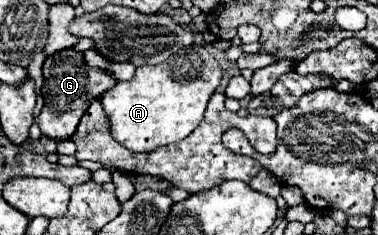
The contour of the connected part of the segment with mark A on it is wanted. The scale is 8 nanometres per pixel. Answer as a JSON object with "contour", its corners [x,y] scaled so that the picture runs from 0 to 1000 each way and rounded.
{"contour":[[[508,196],[503,213],[476,213],[471,230],[450,238],[450,255],[439,255],[418,281],[360,289],[360,315],[349,340],[307,349],[302,374],[275,391],[265,417],[275,477],[291,511],[296,587],[349,647],[402,647],[423,621],[444,621],[444,613],[466,613],[466,604],[487,596],[529,528],[545,443],[550,443],[556,409],[566,400],[566,383],[577,374],[582,340],[587,340],[587,298],[582,298],[577,264],[566,255],[566,238],[550,213],[540,213],[529,196],[519,196],[519,204]]]}

